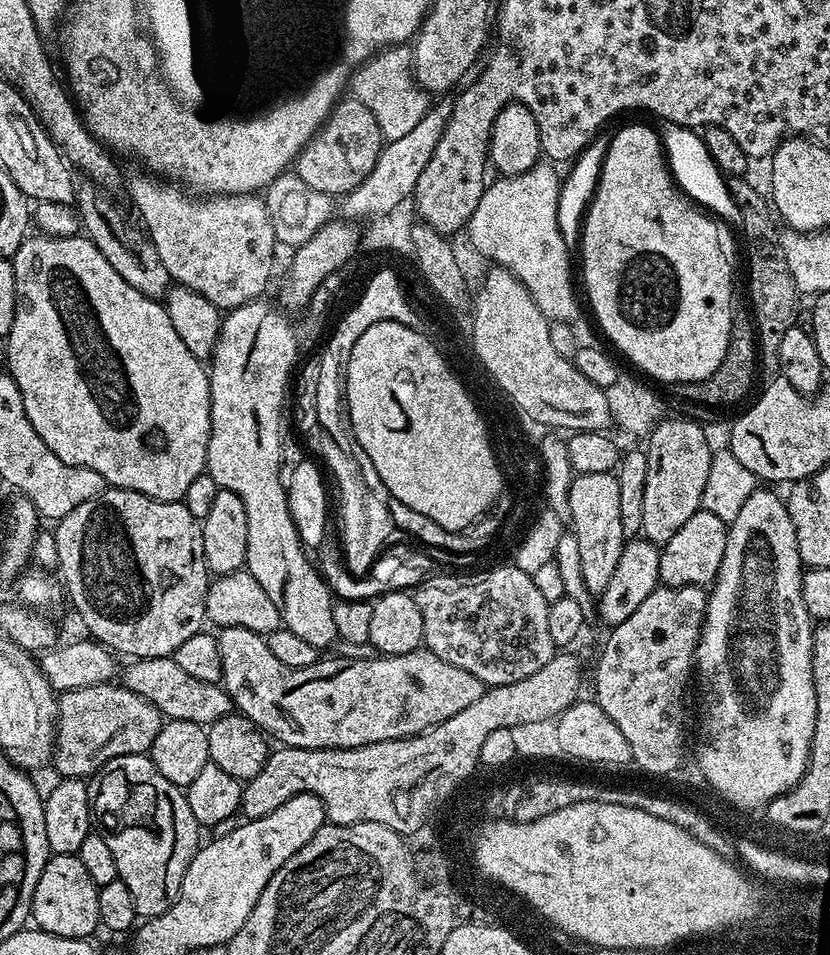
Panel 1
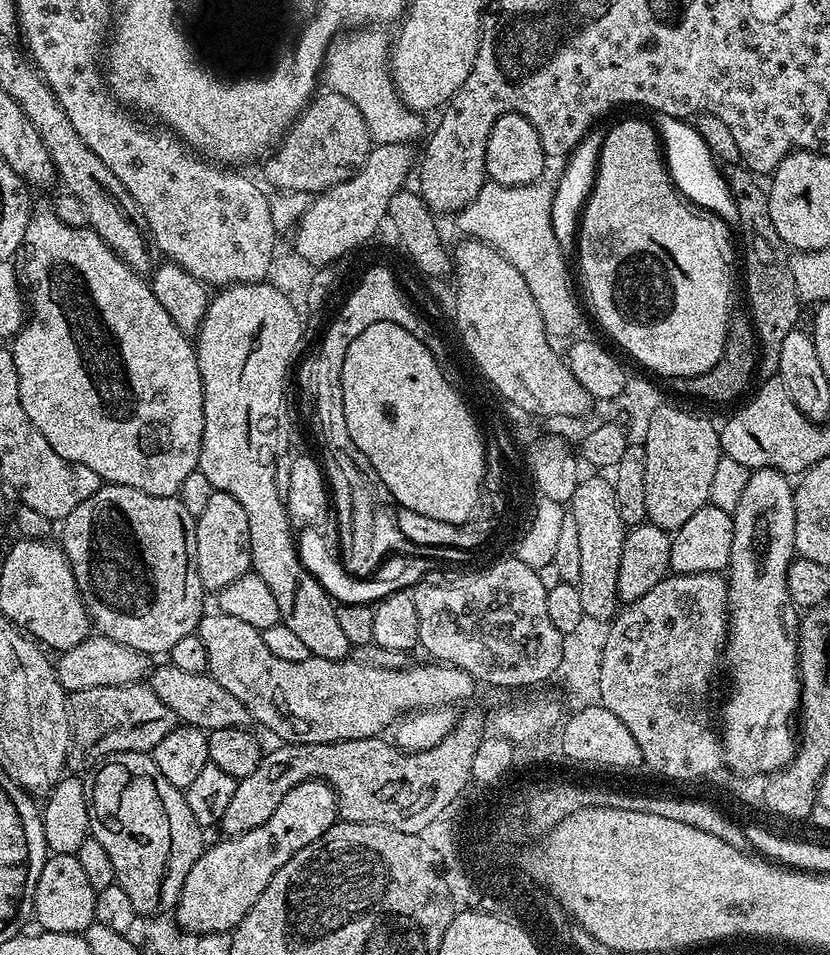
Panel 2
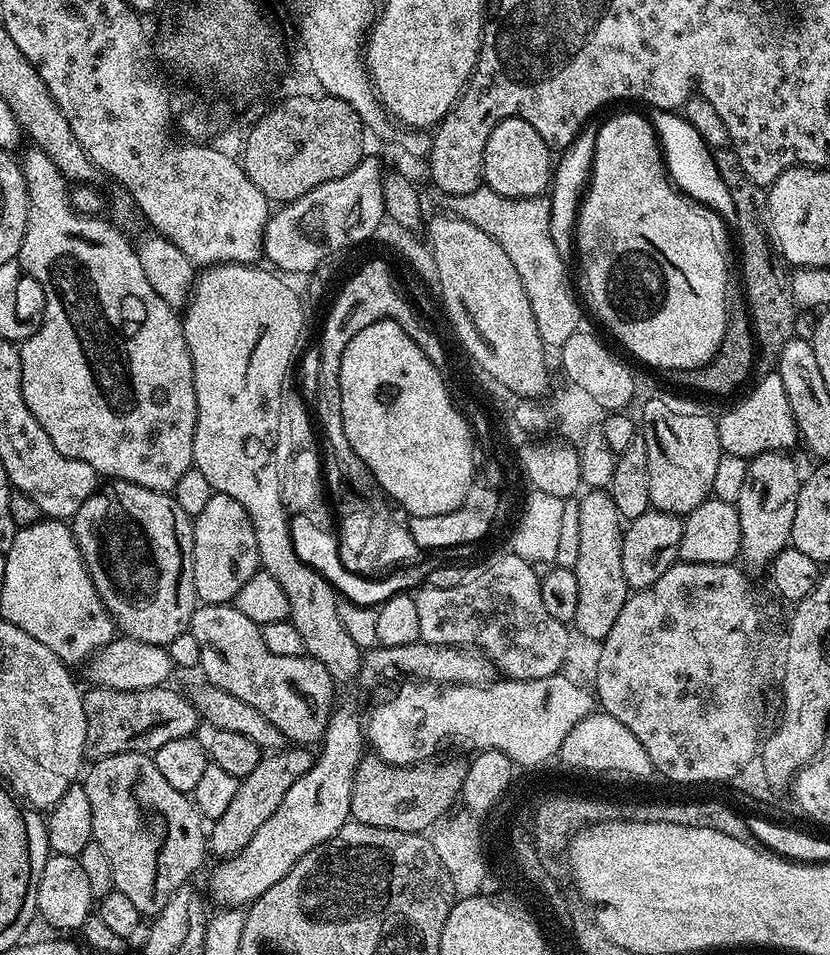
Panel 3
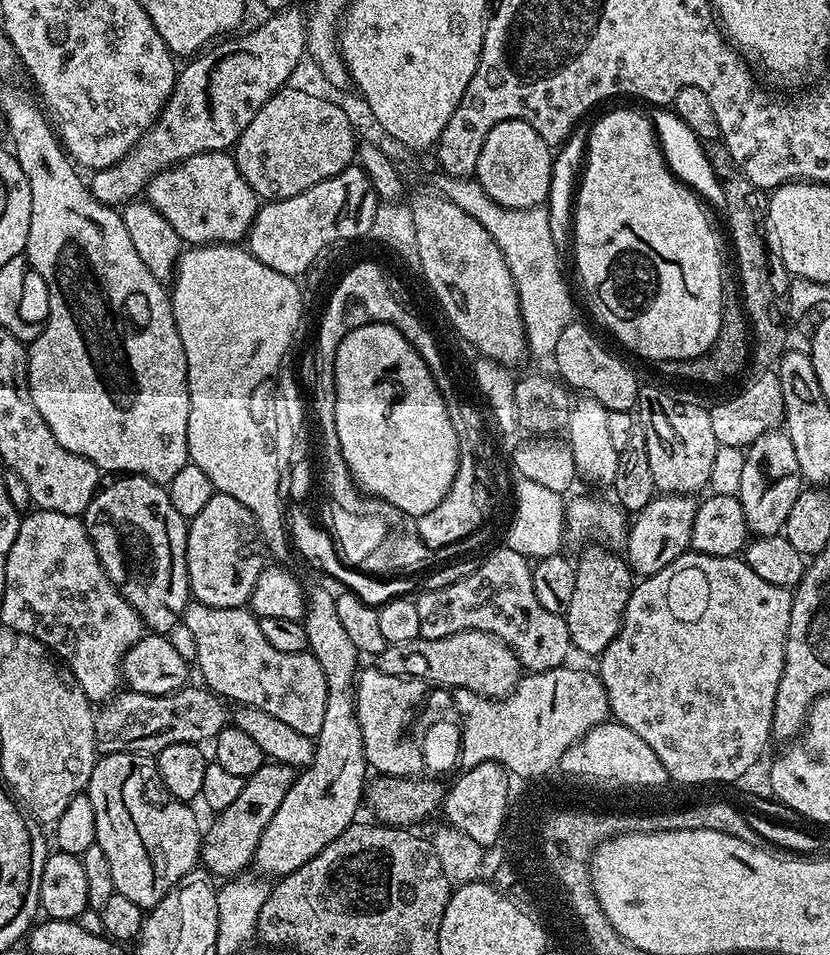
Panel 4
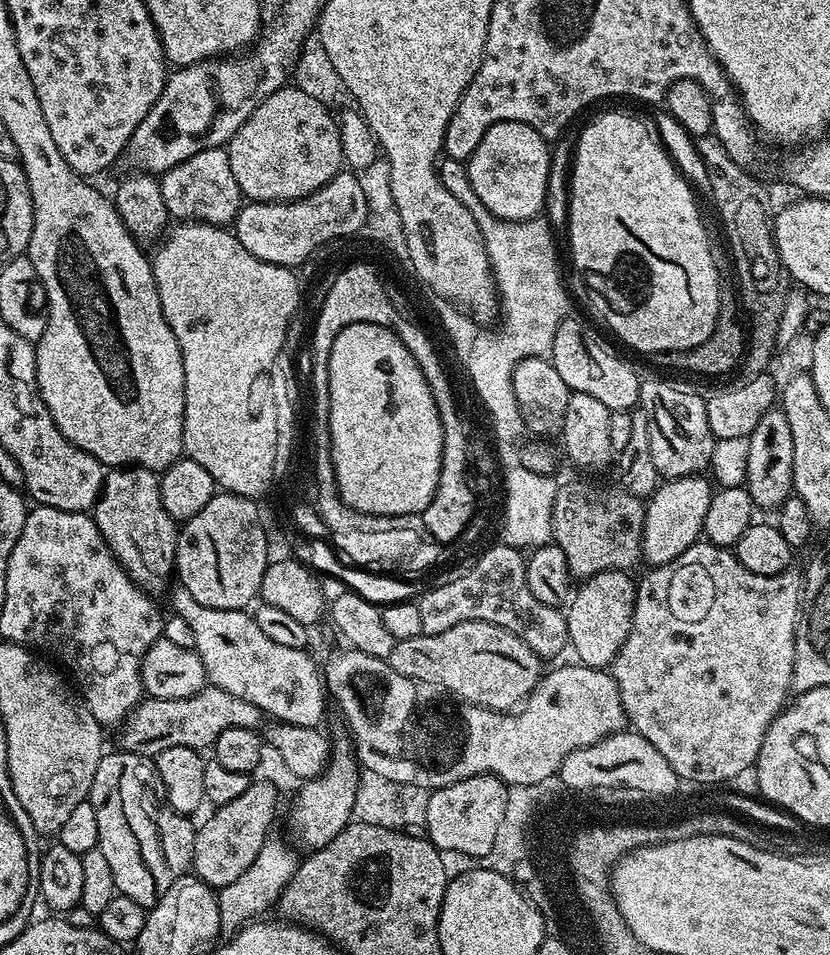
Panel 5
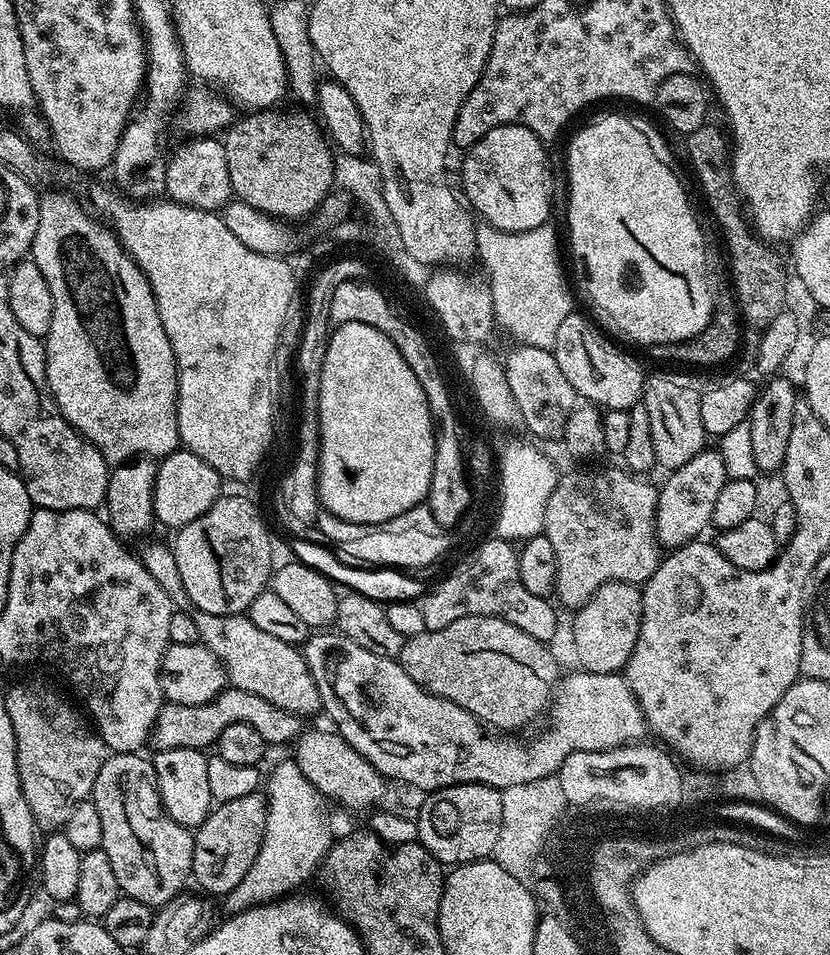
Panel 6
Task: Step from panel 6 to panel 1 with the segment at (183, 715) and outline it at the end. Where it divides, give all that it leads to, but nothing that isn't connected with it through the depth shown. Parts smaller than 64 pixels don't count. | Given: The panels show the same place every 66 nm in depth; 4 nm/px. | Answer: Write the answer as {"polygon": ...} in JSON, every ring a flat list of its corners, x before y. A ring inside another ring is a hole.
{"polygon":[[120,682,95,684,78,690,59,693,56,702,56,738,51,763,64,778,92,778,110,758,122,758,126,754,145,755,151,749,154,738,166,723,165,716,146,698,134,694]]}

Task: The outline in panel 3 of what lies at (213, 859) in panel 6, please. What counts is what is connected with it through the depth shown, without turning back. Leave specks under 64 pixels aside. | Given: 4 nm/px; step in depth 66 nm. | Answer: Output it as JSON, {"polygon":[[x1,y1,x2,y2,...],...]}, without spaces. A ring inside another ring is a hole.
{"polygon":[[286,746,278,752,261,755,258,766,242,777,238,794,234,794,222,818,211,821,206,836,206,848,211,855,213,852,216,858,227,858,244,849,246,842,254,838,254,830,258,830,258,826,262,826,262,822,266,822,266,818,278,810,286,790,290,790,290,786,294,786,294,782,298,782,298,778,312,768,314,756,308,752,311,751,304,746]]}

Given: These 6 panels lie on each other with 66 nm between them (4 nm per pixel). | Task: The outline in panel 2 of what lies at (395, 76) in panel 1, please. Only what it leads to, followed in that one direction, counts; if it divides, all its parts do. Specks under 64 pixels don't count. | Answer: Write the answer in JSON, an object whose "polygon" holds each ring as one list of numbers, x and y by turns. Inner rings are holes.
{"polygon":[[367,25,353,30,344,36,335,35,329,41,322,69,323,77,325,74,328,82,327,87,350,99,358,107,376,144,398,143,402,138,418,135,420,128,414,124,416,114,405,106,392,83,393,33,381,25]]}

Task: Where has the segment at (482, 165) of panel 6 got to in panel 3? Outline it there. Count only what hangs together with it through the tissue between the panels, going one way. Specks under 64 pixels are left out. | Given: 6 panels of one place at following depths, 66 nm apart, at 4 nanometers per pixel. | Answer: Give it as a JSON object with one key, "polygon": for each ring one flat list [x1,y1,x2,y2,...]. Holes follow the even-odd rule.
{"polygon":[[511,116,498,122,498,126,494,126,494,130,490,130,490,138,486,138,484,175,482,177,483,183,490,190,515,200,531,196,544,196,549,191,553,169,553,153,548,144,542,142,540,129,531,119]]}

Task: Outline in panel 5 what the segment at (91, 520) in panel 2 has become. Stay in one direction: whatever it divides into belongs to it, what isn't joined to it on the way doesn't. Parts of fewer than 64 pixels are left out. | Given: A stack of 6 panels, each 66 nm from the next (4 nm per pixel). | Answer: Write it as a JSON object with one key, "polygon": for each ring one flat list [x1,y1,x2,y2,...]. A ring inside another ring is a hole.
{"polygon":[[139,466,113,467,105,475,94,519,106,546,128,577,153,597,160,598,164,591,165,595,174,580,178,524,162,506,160,476]]}

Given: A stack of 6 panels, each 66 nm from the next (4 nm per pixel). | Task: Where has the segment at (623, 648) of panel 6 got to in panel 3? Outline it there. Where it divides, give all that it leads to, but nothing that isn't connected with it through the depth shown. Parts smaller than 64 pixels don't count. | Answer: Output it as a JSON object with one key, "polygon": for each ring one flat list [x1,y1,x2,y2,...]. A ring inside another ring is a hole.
{"polygon":[[588,490,579,500,580,509,576,512,576,524,580,529,576,532,576,564,574,563,578,578,578,614,574,628,586,639,602,642,606,634,610,634,618,614,622,614,622,606,630,595,626,574,622,574,624,528,620,511,614,506,607,491]]}

